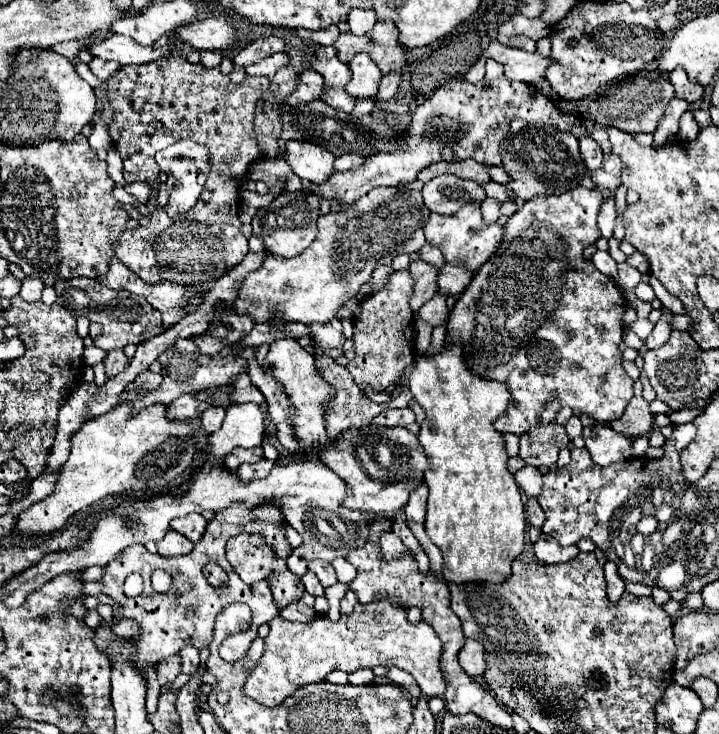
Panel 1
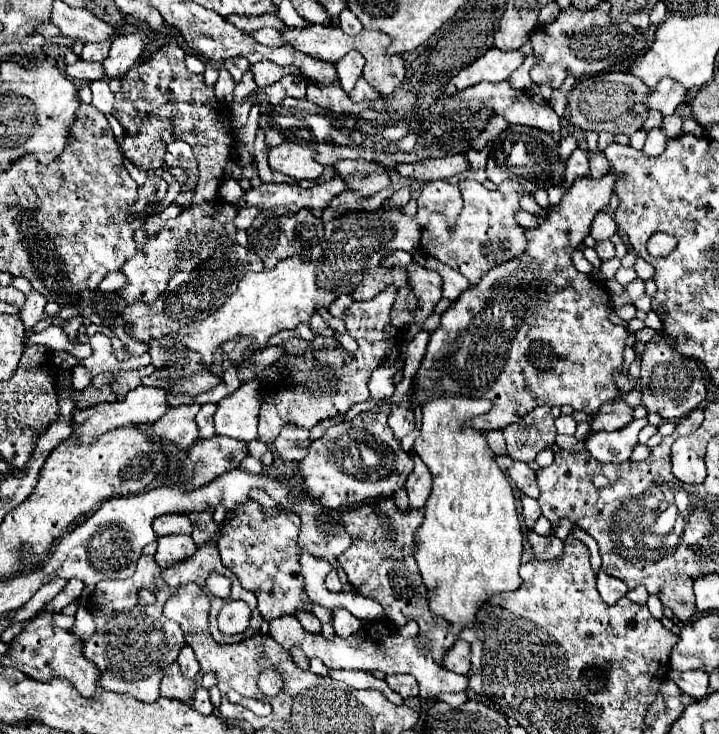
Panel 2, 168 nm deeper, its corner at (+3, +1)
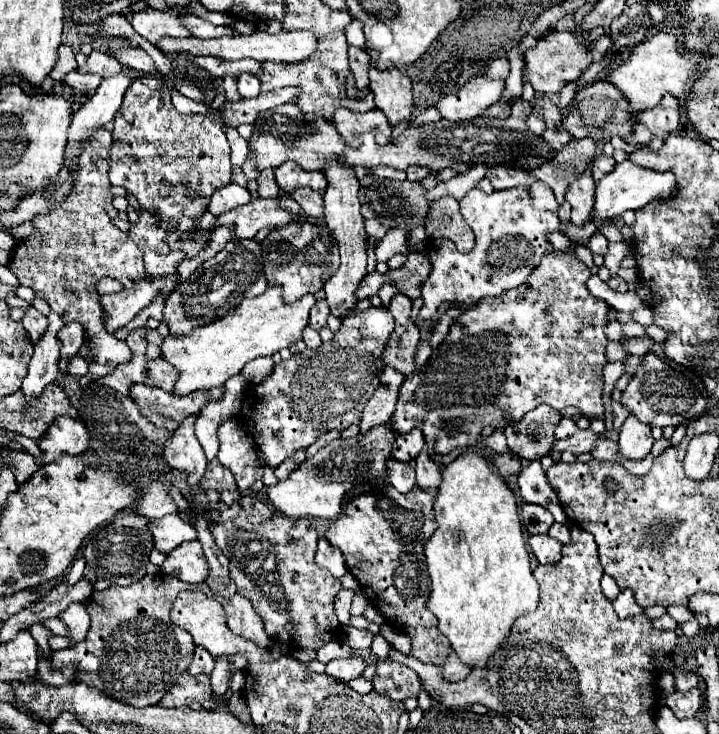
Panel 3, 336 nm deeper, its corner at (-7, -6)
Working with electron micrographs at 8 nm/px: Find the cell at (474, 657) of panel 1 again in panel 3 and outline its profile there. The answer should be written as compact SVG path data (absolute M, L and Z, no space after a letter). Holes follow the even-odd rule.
M451 652L447 662L443 664L443 678L449 682L459 682L459 680L467 678L469 672L471 672L471 668L467 664L463 664L455 652Z

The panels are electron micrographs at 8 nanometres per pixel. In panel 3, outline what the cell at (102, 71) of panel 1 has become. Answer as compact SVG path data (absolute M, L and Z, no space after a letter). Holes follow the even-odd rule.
M73 70L65 76L65 84L73 86L79 92L87 92L87 94L93 94L97 90L99 82L101 82L101 76L97 76L97 74L79 74L77 70Z

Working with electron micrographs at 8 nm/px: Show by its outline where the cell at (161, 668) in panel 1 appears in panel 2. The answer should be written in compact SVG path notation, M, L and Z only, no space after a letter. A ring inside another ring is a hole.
M177 663L169 665L165 669L165 675L163 675L163 681L161 681L161 697L169 697L169 699L177 699L177 701L183 701L187 703L193 693L197 689L197 683L195 679L187 679L181 675L181 669Z

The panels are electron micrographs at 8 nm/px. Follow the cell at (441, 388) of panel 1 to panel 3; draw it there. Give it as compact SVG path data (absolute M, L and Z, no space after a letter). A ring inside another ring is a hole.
M463 452L449 464L439 464L443 482L435 498L437 530L425 544L427 572L431 578L431 596L427 608L437 616L437 628L447 636L453 650L473 666L487 664L489 656L505 644L513 622L529 610L535 610L539 586L529 568L529 552L519 522L517 500L505 480L495 472L491 462L479 452Z

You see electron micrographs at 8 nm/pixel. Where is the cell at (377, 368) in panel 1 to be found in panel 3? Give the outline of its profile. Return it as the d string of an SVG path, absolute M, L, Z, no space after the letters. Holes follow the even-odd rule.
M381 306L381 308L369 308L361 314L349 316L343 320L341 330L333 336L331 342L321 344L317 350L305 350L291 360L281 360L273 368L273 376L263 380L257 386L249 386L245 390L243 398L243 408L241 416L243 422L247 424L257 450L263 454L265 464L271 468L277 468L283 460L287 460L293 452L311 446L319 434L329 432L329 430L345 430L351 424L359 424L363 408L375 388L379 386L379 374L383 372L383 350L389 340L389 334L393 332L393 318L391 312Z

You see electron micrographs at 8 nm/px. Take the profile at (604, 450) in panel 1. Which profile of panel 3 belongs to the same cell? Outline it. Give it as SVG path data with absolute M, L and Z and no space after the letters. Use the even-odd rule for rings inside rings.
M629 416L619 430L619 456L623 460L641 460L647 452L651 452L653 436L651 426L639 422L635 416Z

